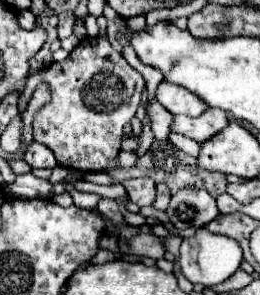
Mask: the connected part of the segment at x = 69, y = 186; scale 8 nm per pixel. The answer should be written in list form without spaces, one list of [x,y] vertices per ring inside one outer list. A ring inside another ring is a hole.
[[[64,180],[62,184],[66,186],[66,192],[72,196],[72,200],[74,200],[76,206],[80,206],[80,208],[96,208],[96,206],[98,206],[98,200],[100,200],[98,194],[78,192],[78,190],[74,188],[74,184],[72,184],[72,182],[66,182],[66,180]]]

